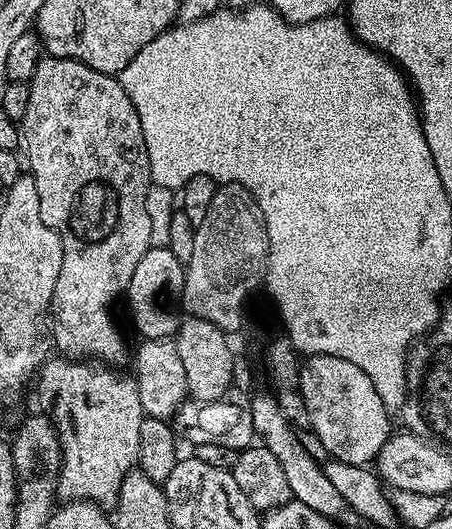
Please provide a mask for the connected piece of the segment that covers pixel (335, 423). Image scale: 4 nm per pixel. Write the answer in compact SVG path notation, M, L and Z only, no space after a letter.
M310 355L299 368L299 391L309 412L311 429L325 444L325 452L336 462L367 466L378 459L381 448L393 433L389 408L377 396L373 380L337 356Z

